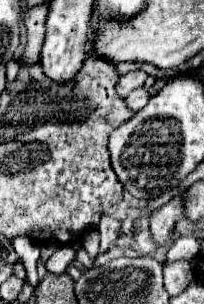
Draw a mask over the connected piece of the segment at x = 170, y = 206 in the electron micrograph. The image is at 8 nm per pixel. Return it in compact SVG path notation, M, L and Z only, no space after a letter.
M182 194L150 216L150 234L158 246L166 246L174 238L174 224L182 218Z

